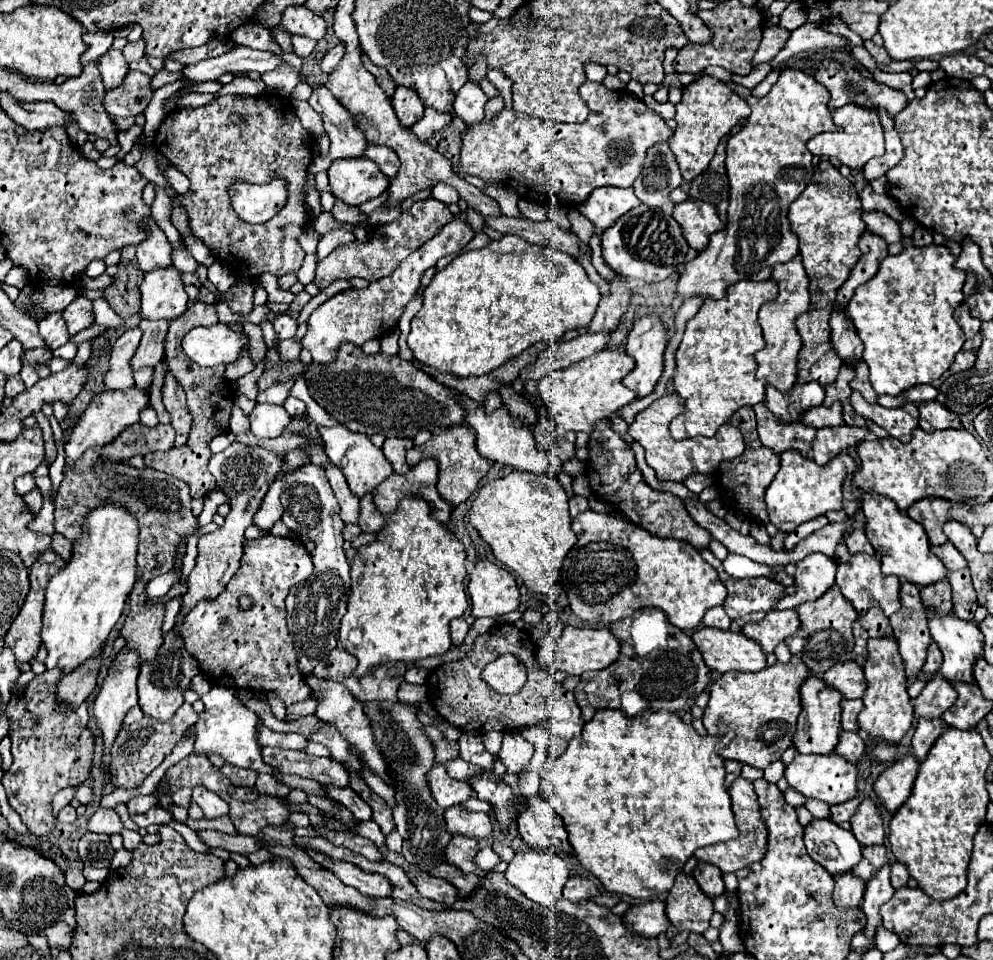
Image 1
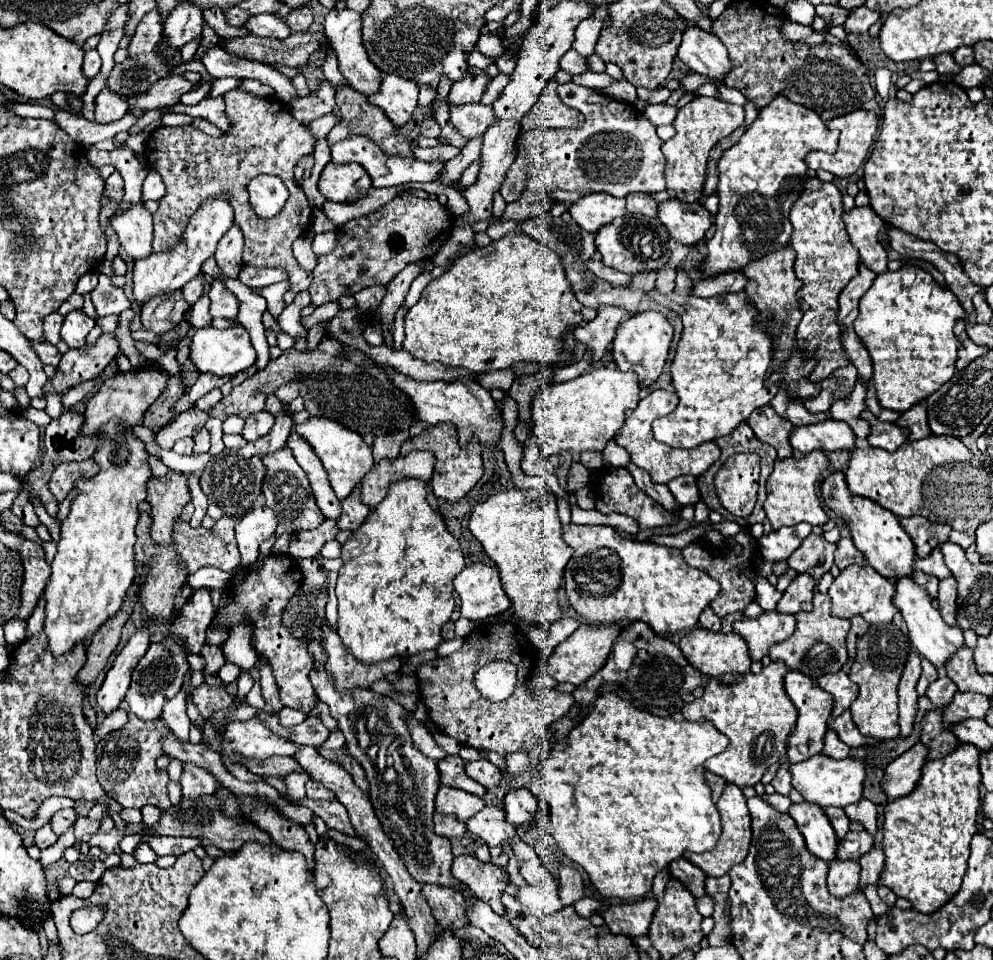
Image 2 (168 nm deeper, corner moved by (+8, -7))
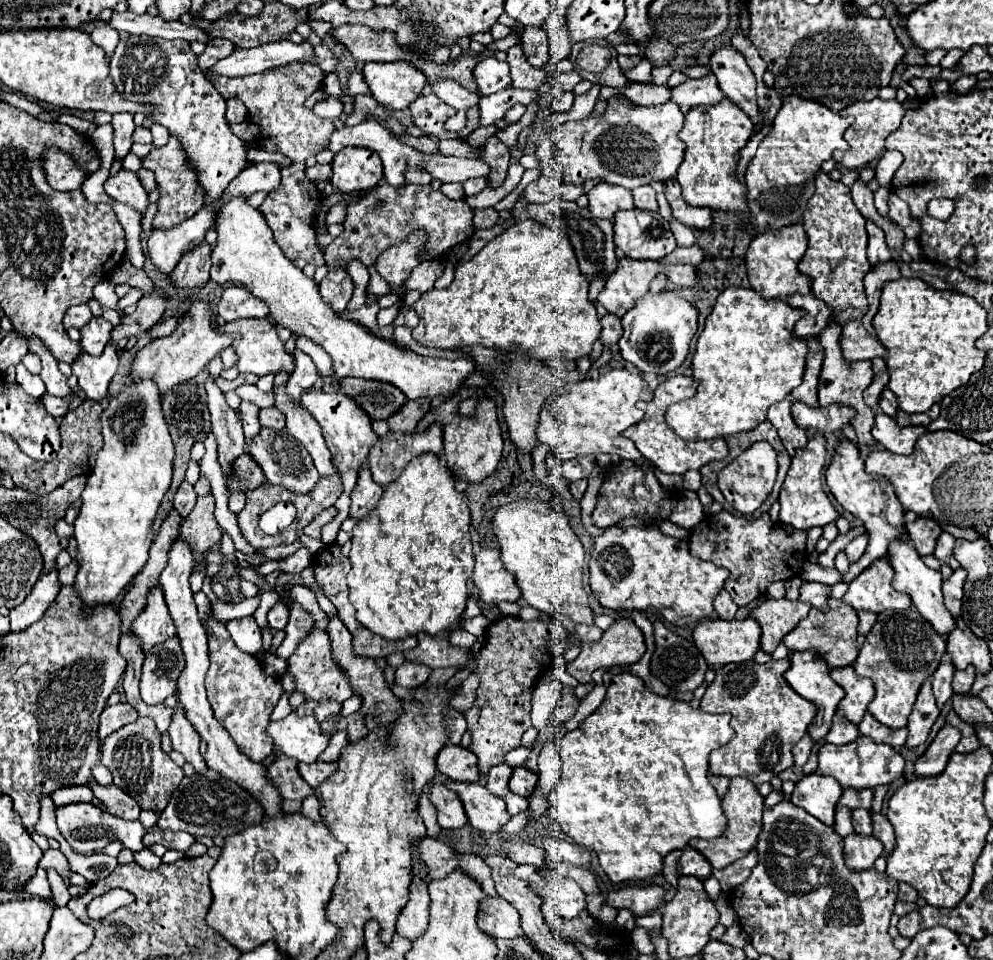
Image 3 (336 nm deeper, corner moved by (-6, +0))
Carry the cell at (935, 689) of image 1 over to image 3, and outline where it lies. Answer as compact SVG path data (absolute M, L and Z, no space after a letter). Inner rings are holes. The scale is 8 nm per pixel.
M968 666L964 670L956 670L954 672L954 680L952 680L952 688L956 694L966 694L974 682L976 674L974 674L974 668Z

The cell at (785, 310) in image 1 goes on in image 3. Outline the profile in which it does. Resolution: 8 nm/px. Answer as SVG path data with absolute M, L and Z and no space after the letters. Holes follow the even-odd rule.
M792 224L780 230L768 230L750 242L746 254L748 278L754 290L764 298L788 298L792 294L810 294L810 280L798 270L798 262L806 254L808 236L802 224Z

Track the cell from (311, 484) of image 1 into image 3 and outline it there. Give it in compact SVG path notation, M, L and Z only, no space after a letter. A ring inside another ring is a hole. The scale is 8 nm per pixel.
M262 428L260 436L254 438L250 442L248 452L254 456L254 460L260 464L260 468L264 470L264 476L270 484L278 484L284 486L288 492L294 494L306 494L308 490L312 490L316 486L316 482L320 480L318 470L314 468L314 462L310 460L310 454L306 452L306 448L302 448L302 444L298 444L298 440L294 440L286 428L284 430L268 430Z

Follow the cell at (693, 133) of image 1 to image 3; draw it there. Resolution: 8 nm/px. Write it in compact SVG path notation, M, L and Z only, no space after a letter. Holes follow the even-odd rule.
M722 100L714 106L694 106L686 114L680 140L686 144L684 160L678 168L676 180L682 186L682 196L692 206L708 206L710 210L734 210L747 213L746 186L734 178L736 154L746 146L748 138L754 134L754 124L742 108L732 100Z

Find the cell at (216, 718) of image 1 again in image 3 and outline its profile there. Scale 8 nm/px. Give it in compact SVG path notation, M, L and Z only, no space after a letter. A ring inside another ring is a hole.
M294 712L282 720L272 720L266 728L274 746L298 762L316 762L328 746L328 736L322 734L314 716L296 716Z

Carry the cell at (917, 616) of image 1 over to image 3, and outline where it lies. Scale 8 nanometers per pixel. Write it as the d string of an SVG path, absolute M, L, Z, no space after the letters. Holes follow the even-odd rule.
M928 680L926 684L922 684L922 688L918 692L918 700L914 704L914 710L908 718L908 730L910 730L910 736L908 736L908 742L906 742L908 748L914 748L928 738L930 728L936 722L938 714L940 714L940 710L936 706L932 686L930 686L930 680Z

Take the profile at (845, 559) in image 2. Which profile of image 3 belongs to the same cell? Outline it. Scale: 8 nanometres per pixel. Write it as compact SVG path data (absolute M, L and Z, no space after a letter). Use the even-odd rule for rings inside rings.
M860 534L858 538L854 538L848 546L846 546L846 554L848 554L848 560L854 564L854 562L858 562L860 558L862 558L862 554L866 552L866 548L868 548L868 534Z

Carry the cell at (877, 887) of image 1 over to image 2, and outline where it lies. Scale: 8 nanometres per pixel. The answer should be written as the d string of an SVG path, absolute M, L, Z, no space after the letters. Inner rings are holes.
M872 847L872 851L868 851L866 855L860 857L860 889L864 889L868 883L878 883L880 873L884 869L884 851Z

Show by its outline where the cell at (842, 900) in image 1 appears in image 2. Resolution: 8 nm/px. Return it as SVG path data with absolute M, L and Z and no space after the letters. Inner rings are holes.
M832 859L828 871L828 889L832 895L846 897L858 889L860 881L860 863L858 861L842 861L842 859Z

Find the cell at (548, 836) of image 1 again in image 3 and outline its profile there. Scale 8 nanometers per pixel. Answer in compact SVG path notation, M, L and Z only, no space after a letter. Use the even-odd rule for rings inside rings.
M514 768L514 774L510 778L510 790L514 794L520 794L520 796L530 796L536 788L536 782L538 782L538 776L526 768Z

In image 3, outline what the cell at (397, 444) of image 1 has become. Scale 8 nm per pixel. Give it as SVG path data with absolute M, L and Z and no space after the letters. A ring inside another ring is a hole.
M414 400L408 402L400 412L396 412L394 416L388 418L388 426L390 432L402 432L402 434L412 434L416 424L420 422L420 418L430 410L430 402L428 400Z

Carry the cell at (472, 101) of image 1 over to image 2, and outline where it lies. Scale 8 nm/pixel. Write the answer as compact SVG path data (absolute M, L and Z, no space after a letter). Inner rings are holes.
M468 67L464 77L452 85L452 91L448 95L450 103L464 105L464 103L478 103L482 95L486 93L492 77L478 67Z

